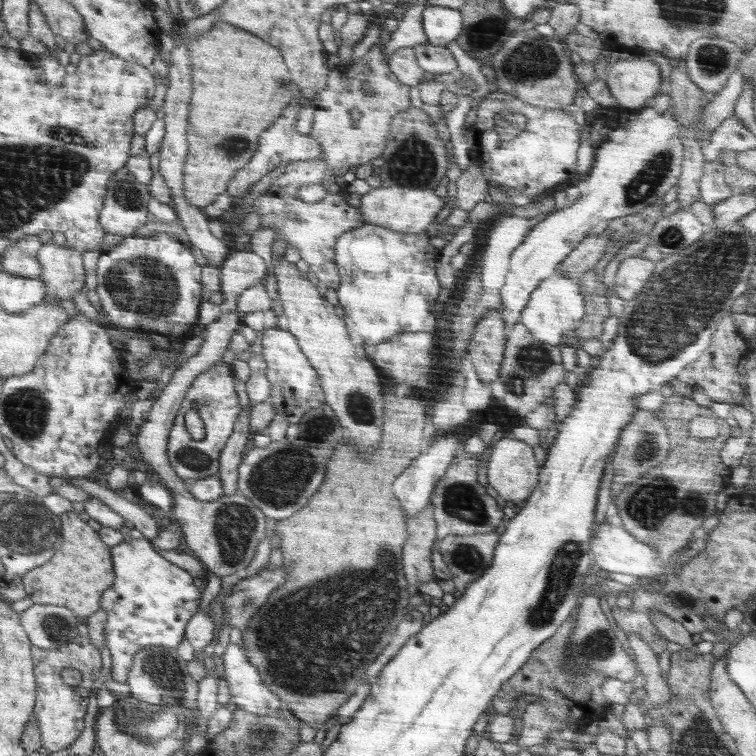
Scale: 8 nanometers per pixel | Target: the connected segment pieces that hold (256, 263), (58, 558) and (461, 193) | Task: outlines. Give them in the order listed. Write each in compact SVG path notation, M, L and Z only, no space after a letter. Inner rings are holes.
M236 251L228 254L220 266L221 293L225 295L222 305L212 305L210 300L202 302L198 327L194 334L203 336L205 329L220 316L236 311L236 299L251 286L265 281L266 263L253 251Z
M75 510L61 515L65 543L47 564L28 572L25 584L35 604L68 606L83 619L102 610L103 596L117 582L112 547L102 540L96 528L88 524L87 517Z
M471 162L471 165L461 172L456 180L456 198L459 208L469 212L480 202L489 199L489 182L482 174L481 168Z

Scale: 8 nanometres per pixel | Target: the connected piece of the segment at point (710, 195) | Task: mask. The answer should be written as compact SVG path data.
M721 158L704 163L699 193L701 201L709 205L717 205L724 199L737 196L725 181L725 163Z

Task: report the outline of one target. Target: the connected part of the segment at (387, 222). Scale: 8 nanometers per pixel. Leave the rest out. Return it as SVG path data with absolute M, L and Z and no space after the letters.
M395 185L372 189L362 195L359 209L368 224L384 226L406 234L418 234L426 231L442 206L444 200L440 200L432 192L424 192L424 189L420 188L405 189Z

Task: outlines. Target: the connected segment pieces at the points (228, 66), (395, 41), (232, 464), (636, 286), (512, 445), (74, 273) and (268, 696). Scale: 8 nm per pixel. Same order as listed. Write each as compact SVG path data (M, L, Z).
M218 21L216 25L204 33L194 46L190 46L194 54L194 114L190 116L188 136L191 151L186 165L186 196L190 204L200 209L212 204L220 192L226 190L233 174L246 166L259 145L260 132L276 120L283 108L294 100L294 94L300 94L300 89L290 82L286 66L282 64L282 56L277 47L262 42L254 34L246 32L227 22Z
M415 2L407 10L402 11L403 17L399 20L396 31L392 33L389 42L385 44L382 58L389 63L390 57L404 47L414 47L429 42L423 29L422 13L426 3Z
M252 404L242 409L242 414L233 426L232 435L228 438L226 446L219 458L218 478L224 483L224 494L232 496L237 490L237 470L244 454L250 447L251 433L249 426L249 410Z
M642 256L628 257L618 267L615 275L615 292L619 299L634 300L653 275L655 262Z
M520 440L496 442L487 465L489 485L506 501L526 500L539 484L534 450Z
M46 242L37 256L43 266L41 279L50 288L48 305L74 299L86 286L88 272L84 268L84 253L69 245Z
M230 642L222 660L232 705L262 716L272 716L279 711L281 698L265 686L258 669L248 662L240 645Z

